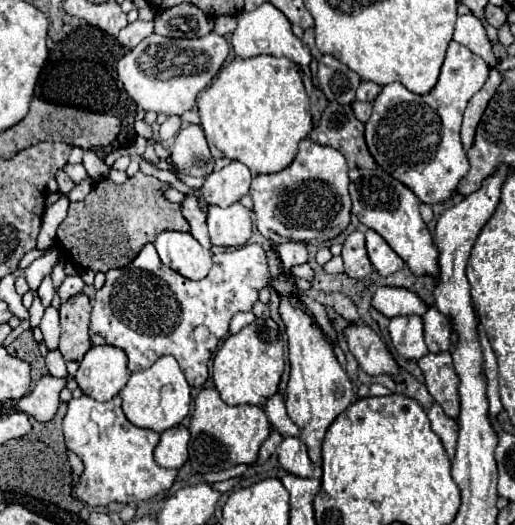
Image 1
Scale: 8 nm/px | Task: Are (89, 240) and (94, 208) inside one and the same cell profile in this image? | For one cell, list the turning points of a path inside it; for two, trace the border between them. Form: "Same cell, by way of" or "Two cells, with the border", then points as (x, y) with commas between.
Same cell, by way of (95, 224)

